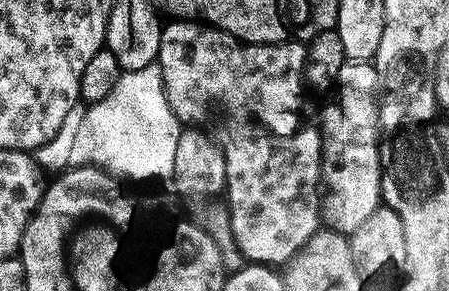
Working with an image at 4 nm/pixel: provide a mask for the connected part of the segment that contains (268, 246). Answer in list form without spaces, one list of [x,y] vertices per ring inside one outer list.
[[[185,18],[175,19],[167,23],[162,29],[160,34],[160,46],[158,47],[158,58],[157,65],[158,69],[162,72],[162,88],[166,92],[166,101],[170,103],[170,109],[176,114],[179,124],[183,126],[189,126],[194,130],[201,130],[209,134],[214,143],[221,148],[224,154],[224,162],[226,163],[226,190],[225,195],[230,196],[230,232],[234,235],[234,240],[238,243],[238,248],[247,257],[247,261],[253,262],[255,264],[264,264],[267,266],[279,266],[278,264],[286,264],[290,259],[293,261],[295,257],[299,255],[305,249],[306,245],[314,239],[316,233],[319,231],[320,225],[318,225],[318,211],[323,211],[324,208],[324,140],[322,144],[322,132],[314,124],[306,124],[306,120],[302,116],[310,116],[314,112],[314,104],[305,96],[306,86],[308,88],[308,48],[307,45],[302,44],[290,44],[291,42],[283,42],[281,44],[243,44],[242,41],[237,40],[234,36],[229,36],[226,32],[222,32],[219,28],[215,28],[205,22],[195,22],[193,20],[188,20]]]

